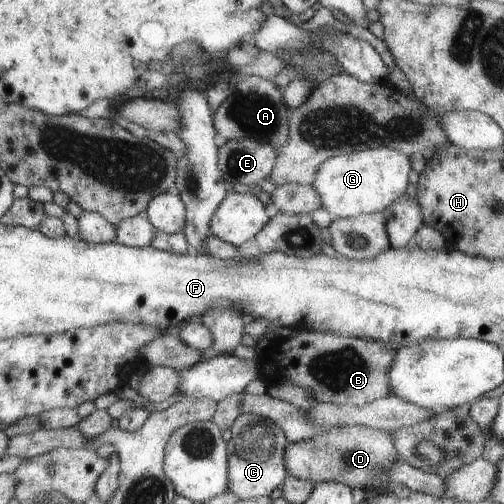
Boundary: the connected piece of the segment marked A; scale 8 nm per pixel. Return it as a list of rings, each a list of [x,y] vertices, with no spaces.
[[[251,75],[236,83],[232,94],[220,104],[213,120],[216,133],[226,141],[251,139],[259,144],[267,144],[278,152],[288,143],[289,127],[292,110],[284,101],[284,90],[278,88],[274,80],[265,80]]]

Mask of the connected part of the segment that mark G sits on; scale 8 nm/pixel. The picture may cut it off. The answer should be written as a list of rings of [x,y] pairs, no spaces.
[[[380,146],[374,149],[337,155],[326,160],[317,172],[313,188],[320,194],[322,208],[339,218],[356,217],[362,214],[384,212],[408,188],[412,166],[410,156]]]

